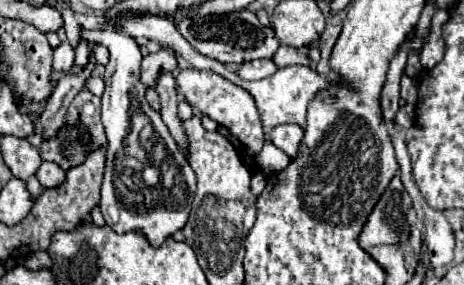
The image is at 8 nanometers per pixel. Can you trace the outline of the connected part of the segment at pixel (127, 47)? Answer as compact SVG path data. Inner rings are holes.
M82 28L82 38L104 44L110 50L110 62L104 72L106 90L102 94L102 124L108 136L108 150L102 198L98 204L100 212L114 232L142 232L146 240L158 248L188 222L196 190L194 170L184 154L180 154L160 114L146 102L148 86L140 82L142 52L136 40L110 28Z

